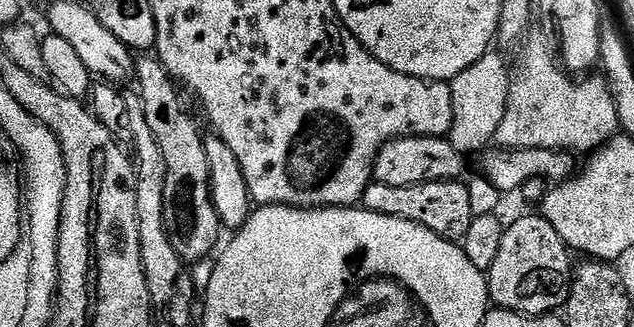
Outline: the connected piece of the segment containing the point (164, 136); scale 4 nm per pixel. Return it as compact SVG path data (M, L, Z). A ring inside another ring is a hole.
M141 56L136 59L136 82L137 94L141 97L138 98L139 105L143 108L147 128L151 128L151 133L155 135L159 152L163 152L163 164L167 164L165 227L171 244L175 244L175 252L179 252L179 256L186 263L196 264L208 259L218 249L217 237L223 234L211 196L203 134L197 131L196 124L185 115L185 108L181 104L182 91L158 58Z

